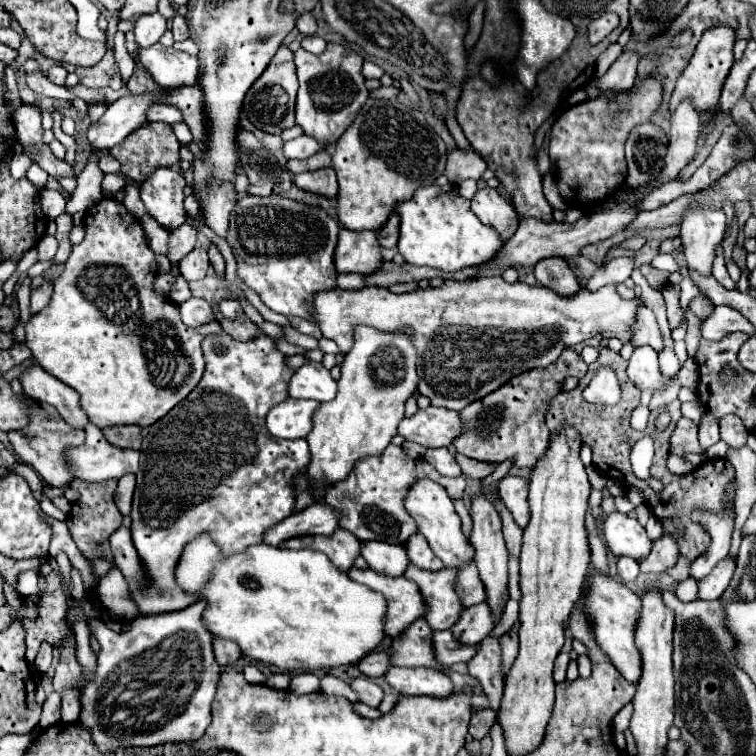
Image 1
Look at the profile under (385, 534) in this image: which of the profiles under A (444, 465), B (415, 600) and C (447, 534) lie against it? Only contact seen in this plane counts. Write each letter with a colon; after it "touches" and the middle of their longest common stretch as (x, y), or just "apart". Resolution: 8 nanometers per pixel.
A: touches (438, 471)
B: apart
C: touches (411, 486)

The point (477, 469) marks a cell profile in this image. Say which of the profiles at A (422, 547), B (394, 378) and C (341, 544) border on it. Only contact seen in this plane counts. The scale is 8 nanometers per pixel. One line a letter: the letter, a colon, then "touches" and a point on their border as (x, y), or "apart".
A: apart
B: apart
C: apart

